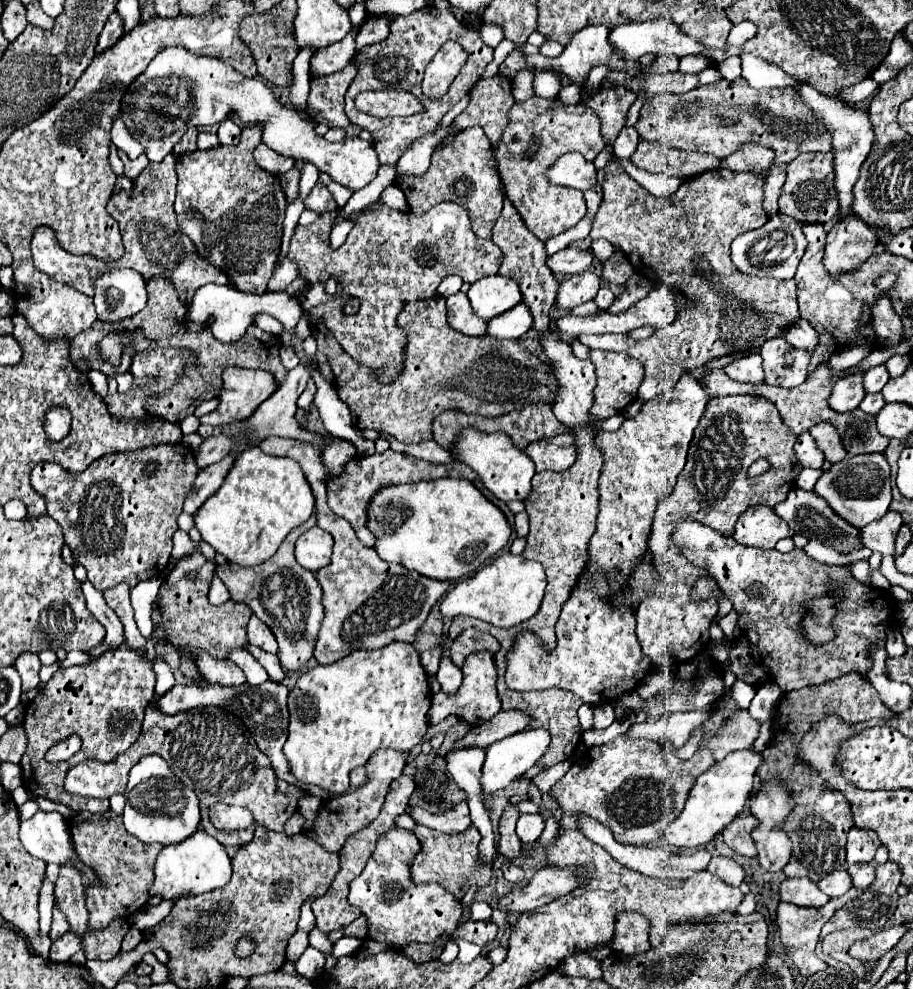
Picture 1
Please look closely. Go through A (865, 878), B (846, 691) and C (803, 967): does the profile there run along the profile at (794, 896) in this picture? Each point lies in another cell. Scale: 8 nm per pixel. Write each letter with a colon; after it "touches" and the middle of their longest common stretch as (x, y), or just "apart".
A: apart
B: touches (803, 876)
C: touches (804, 906)

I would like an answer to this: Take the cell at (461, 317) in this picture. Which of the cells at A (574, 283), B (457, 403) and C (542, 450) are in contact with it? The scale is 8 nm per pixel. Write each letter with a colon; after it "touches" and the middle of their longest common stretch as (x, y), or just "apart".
A: apart
B: touches (455, 329)
C: apart

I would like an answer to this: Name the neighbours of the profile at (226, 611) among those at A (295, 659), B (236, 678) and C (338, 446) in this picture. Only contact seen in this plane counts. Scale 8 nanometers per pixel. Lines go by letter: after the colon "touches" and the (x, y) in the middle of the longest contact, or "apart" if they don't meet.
A: touches (243, 603)
B: touches (208, 654)
C: apart

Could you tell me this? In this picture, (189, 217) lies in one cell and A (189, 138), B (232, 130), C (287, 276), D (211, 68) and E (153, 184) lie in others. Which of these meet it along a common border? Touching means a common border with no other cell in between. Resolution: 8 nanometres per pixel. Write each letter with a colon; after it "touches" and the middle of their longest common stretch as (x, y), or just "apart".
A: touches (186, 153)
B: touches (235, 144)
C: touches (270, 278)
D: touches (261, 129)
E: touches (187, 234)

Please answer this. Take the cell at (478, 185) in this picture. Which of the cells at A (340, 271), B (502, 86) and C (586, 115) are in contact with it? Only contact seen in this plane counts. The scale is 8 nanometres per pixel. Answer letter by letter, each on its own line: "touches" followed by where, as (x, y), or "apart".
A: touches (457, 205)
B: touches (483, 131)
C: touches (498, 173)

